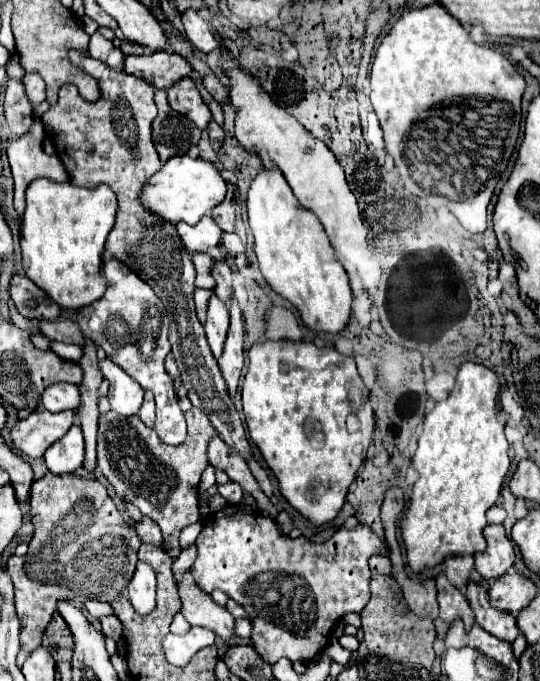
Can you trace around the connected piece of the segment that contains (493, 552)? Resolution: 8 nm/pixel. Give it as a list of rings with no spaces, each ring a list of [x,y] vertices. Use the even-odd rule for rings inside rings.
[[[487,525],[483,529],[483,537],[487,541],[487,549],[475,555],[475,569],[483,579],[497,579],[507,573],[515,561],[513,543],[507,539],[503,525]]]

